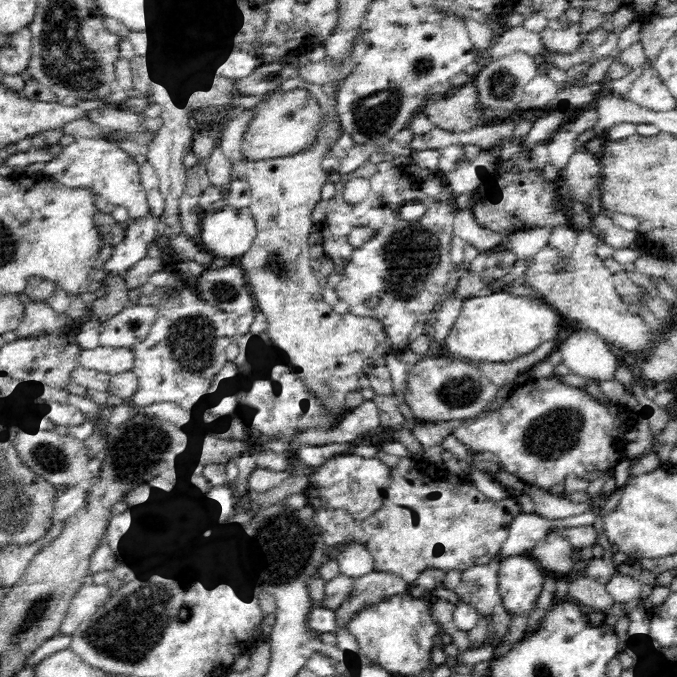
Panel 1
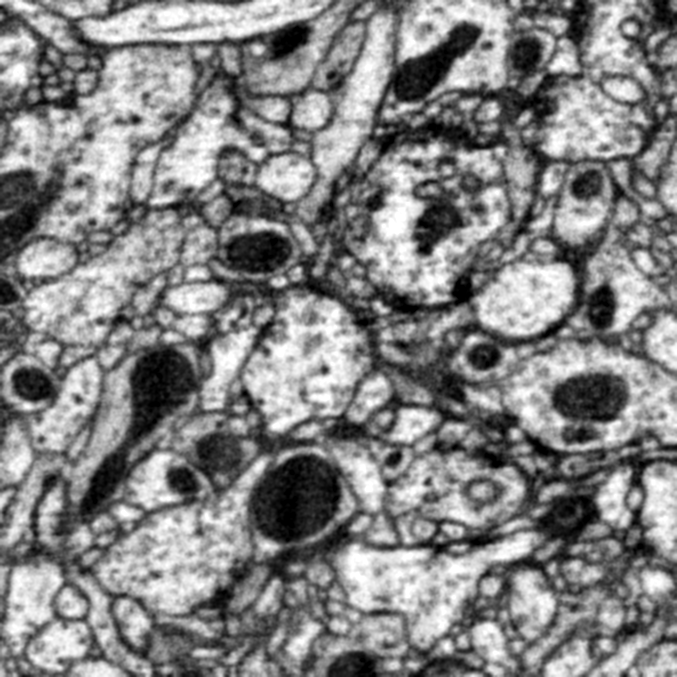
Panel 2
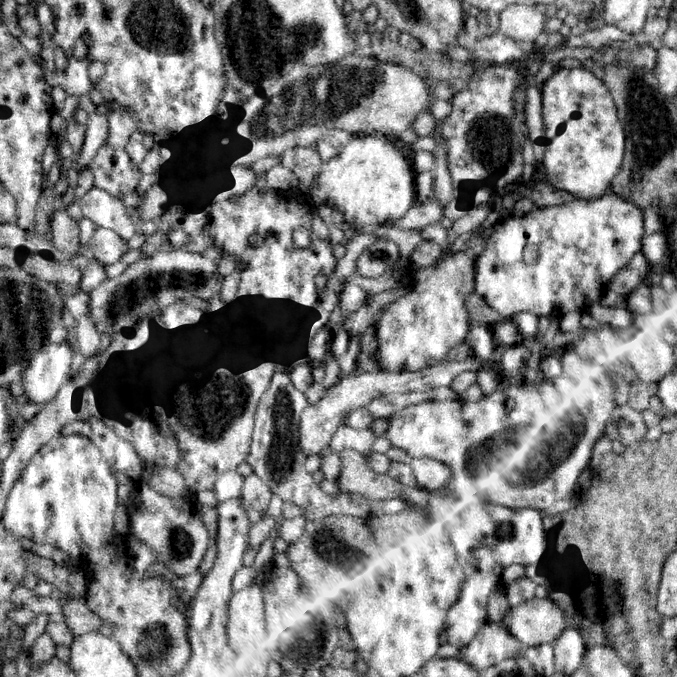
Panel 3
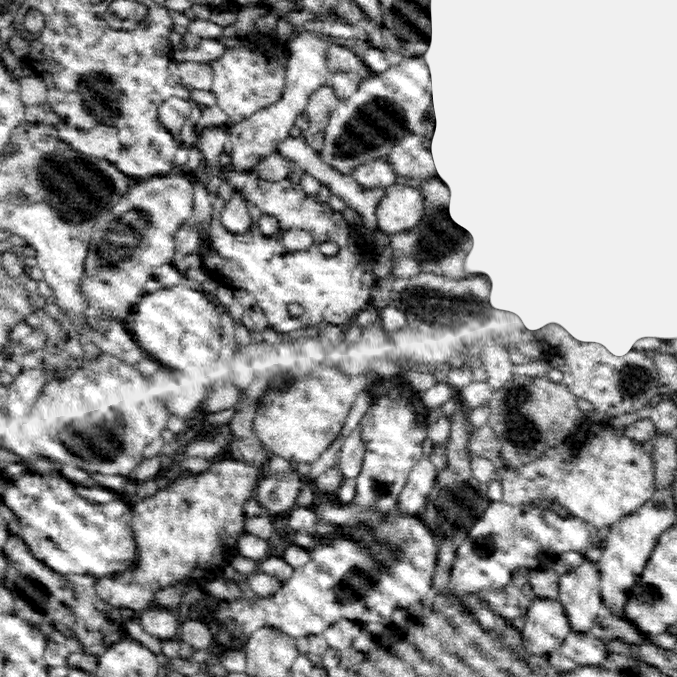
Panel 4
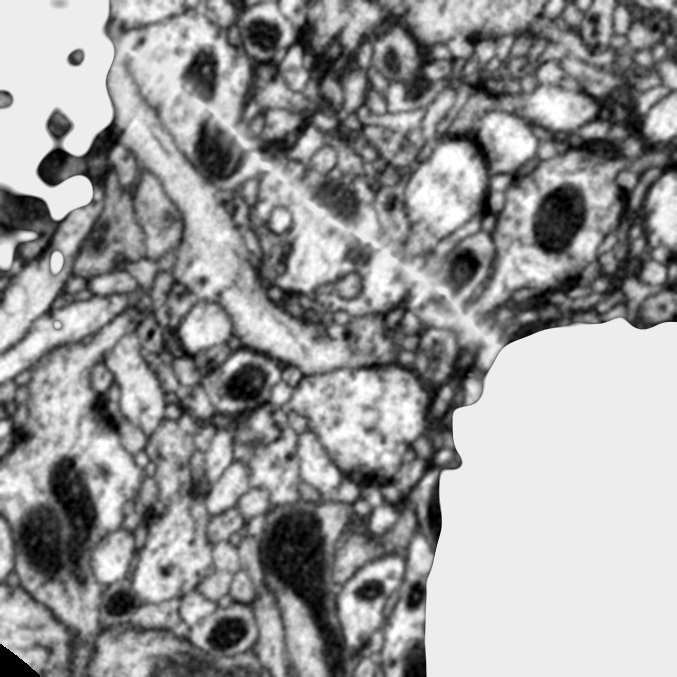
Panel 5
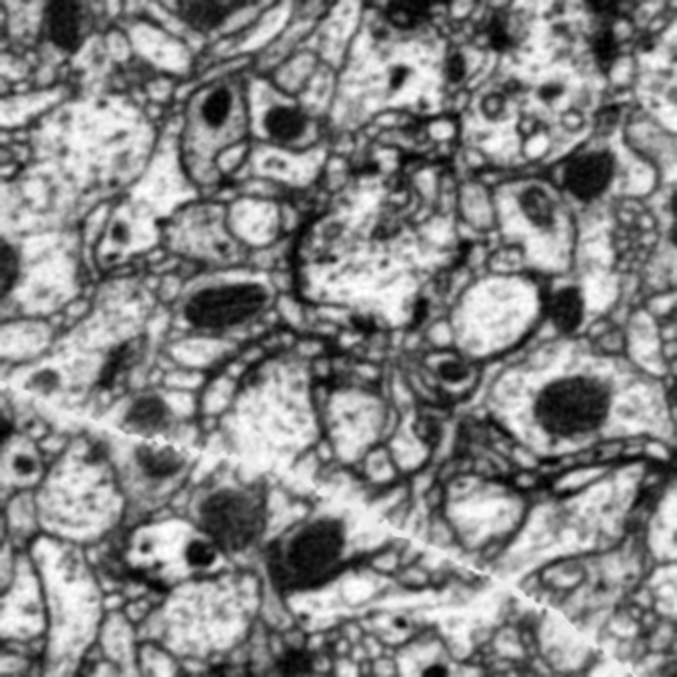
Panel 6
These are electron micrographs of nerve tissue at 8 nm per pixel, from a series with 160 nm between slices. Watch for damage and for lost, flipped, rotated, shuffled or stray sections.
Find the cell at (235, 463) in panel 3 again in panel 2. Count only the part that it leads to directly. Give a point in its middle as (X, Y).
(235, 168)

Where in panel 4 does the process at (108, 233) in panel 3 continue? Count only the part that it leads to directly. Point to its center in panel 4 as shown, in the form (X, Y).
(321, 102)

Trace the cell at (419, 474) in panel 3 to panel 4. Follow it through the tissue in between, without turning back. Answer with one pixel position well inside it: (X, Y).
(412, 500)

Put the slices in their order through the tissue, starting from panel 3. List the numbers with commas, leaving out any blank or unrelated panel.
3, 4, 6, 2, 5, 1

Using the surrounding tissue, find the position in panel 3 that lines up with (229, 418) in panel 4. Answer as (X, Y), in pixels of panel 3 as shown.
(436, 268)

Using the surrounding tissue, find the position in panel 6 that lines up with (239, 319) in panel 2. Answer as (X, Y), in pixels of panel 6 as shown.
(210, 371)

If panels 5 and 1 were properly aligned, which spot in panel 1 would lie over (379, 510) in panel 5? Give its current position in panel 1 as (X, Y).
(228, 479)

